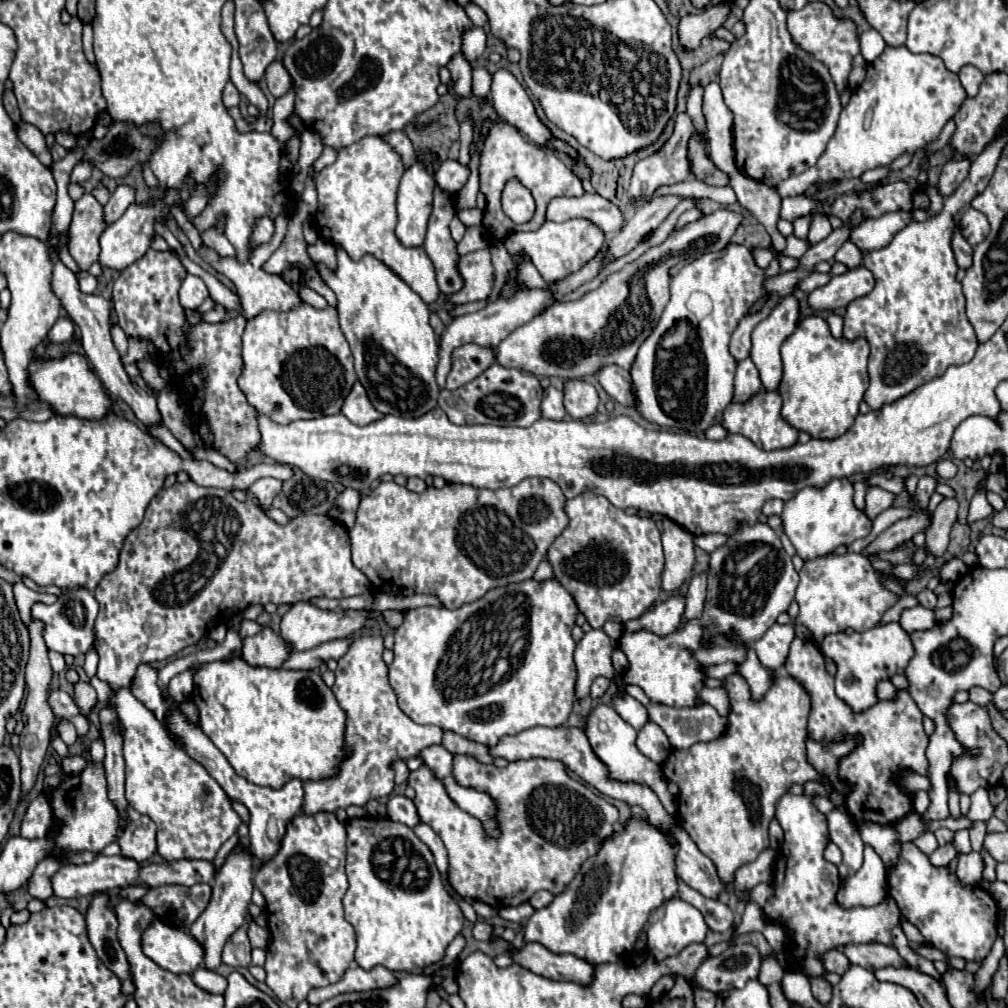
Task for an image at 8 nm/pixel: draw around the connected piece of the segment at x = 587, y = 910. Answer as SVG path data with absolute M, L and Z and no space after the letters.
M632 818L624 832L618 832L614 838L606 840L602 850L582 864L582 870L576 874L570 886L560 896L556 896L550 906L536 910L528 918L524 926L524 942L538 942L554 954L574 954L594 964L618 962L632 952L650 912L656 910L664 900L676 896L676 850L678 848L668 834L662 834L648 822Z

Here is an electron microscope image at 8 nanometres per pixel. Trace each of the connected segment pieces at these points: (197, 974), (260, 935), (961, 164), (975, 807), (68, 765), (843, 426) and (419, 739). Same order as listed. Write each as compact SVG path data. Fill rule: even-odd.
M202 966L192 972L192 982L194 982L200 990L210 992L210 994L224 994L224 990L226 990L226 986L228 986L228 982L226 982L224 976L216 974L216 972L210 972L210 970L202 968Z
M256 922L248 924L248 938L252 942L252 948L266 948L268 940L270 940L270 932L262 926L258 926Z
M962 158L962 160L950 160L942 166L942 174L940 174L940 180L936 184L936 190L940 196L950 196L958 186L960 182L968 176L968 170L970 170L970 160Z
M980 788L976 790L972 796L972 806L970 806L970 812L968 812L968 818L970 820L982 820L982 822L988 822L990 816L994 814L994 808L988 800L988 790L986 788Z
M68 756L66 760L62 760L62 768L66 774L80 774L86 766L86 760L82 756Z
M808 316L796 332L782 344L784 376L780 382L780 396L784 400L782 418L796 430L808 432L812 438L838 438L844 434L854 418L868 388L868 342L858 338L848 342L836 340L822 316Z
M362 634L338 660L332 690L342 710L348 714L346 742L350 744L352 754L342 762L340 774L316 782L304 782L304 814L336 812L338 808L348 808L352 804L364 806L368 800L390 796L394 790L392 762L408 760L420 750L442 742L444 732L438 726L420 726L400 710L396 692L388 682L388 666L382 660L382 652L382 636Z

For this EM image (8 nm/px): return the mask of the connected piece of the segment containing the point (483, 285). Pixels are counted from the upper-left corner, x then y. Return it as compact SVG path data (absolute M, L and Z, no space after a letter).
M488 248L460 256L456 266L460 270L460 276L464 278L464 286L456 294L450 294L448 302L466 304L486 300L494 288L494 268Z

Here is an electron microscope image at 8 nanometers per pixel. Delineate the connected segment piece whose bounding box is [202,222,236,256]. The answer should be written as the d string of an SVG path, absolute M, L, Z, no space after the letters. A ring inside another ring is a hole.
M220 222L216 228L202 232L202 240L204 240L204 244L206 244L208 248L216 250L220 256L236 256L232 244L230 244L230 242L224 238L224 234L222 234L222 226L224 226L224 224Z

